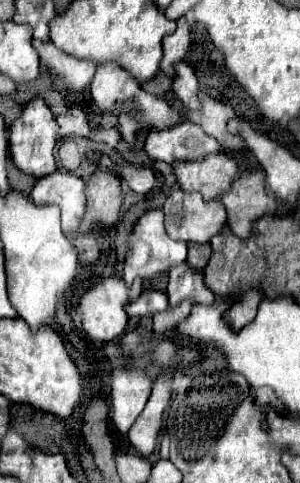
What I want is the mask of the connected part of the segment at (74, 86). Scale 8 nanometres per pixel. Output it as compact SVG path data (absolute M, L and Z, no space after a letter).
M34 41L34 49L40 55L40 63L58 77L58 83L62 85L64 91L76 95L90 85L96 71L96 65L92 65L92 61L68 57L66 53L60 53L60 49L56 49L50 41L48 43Z

